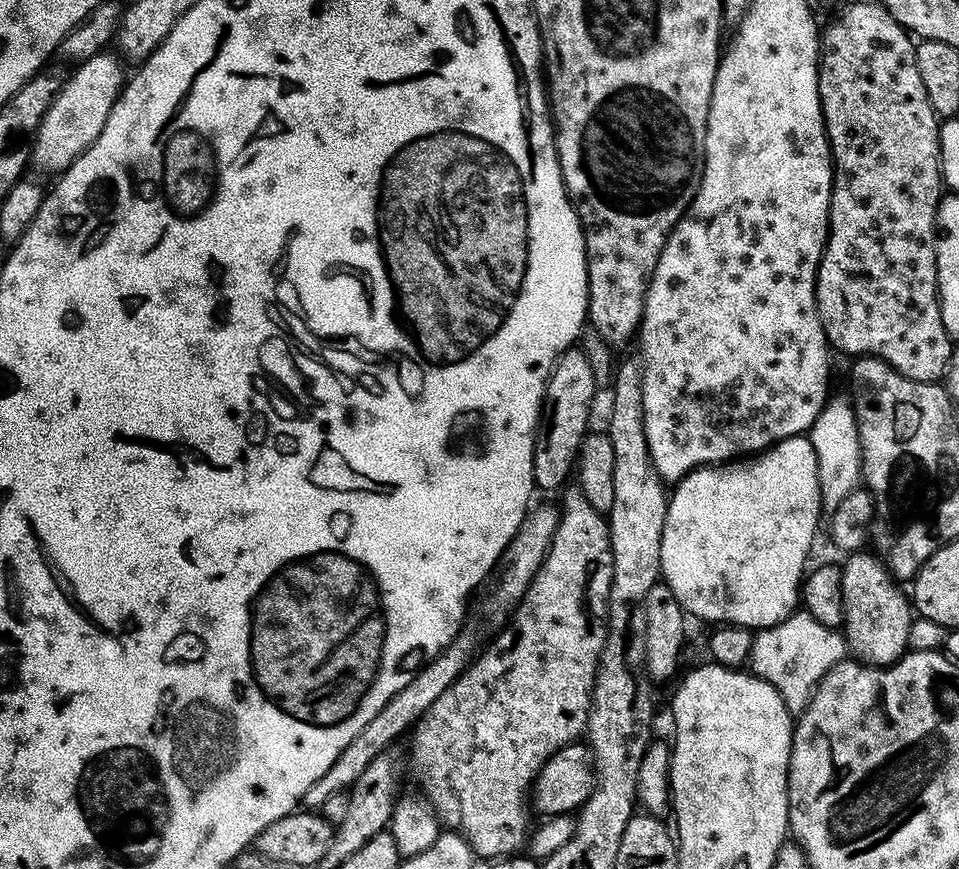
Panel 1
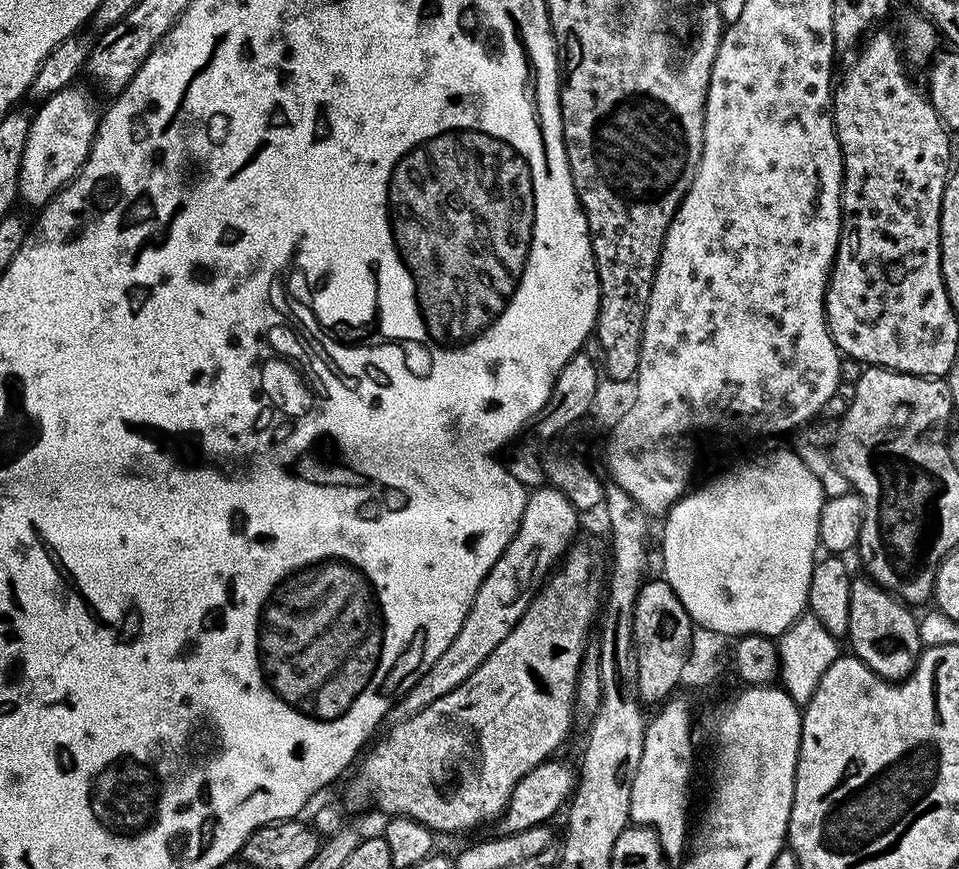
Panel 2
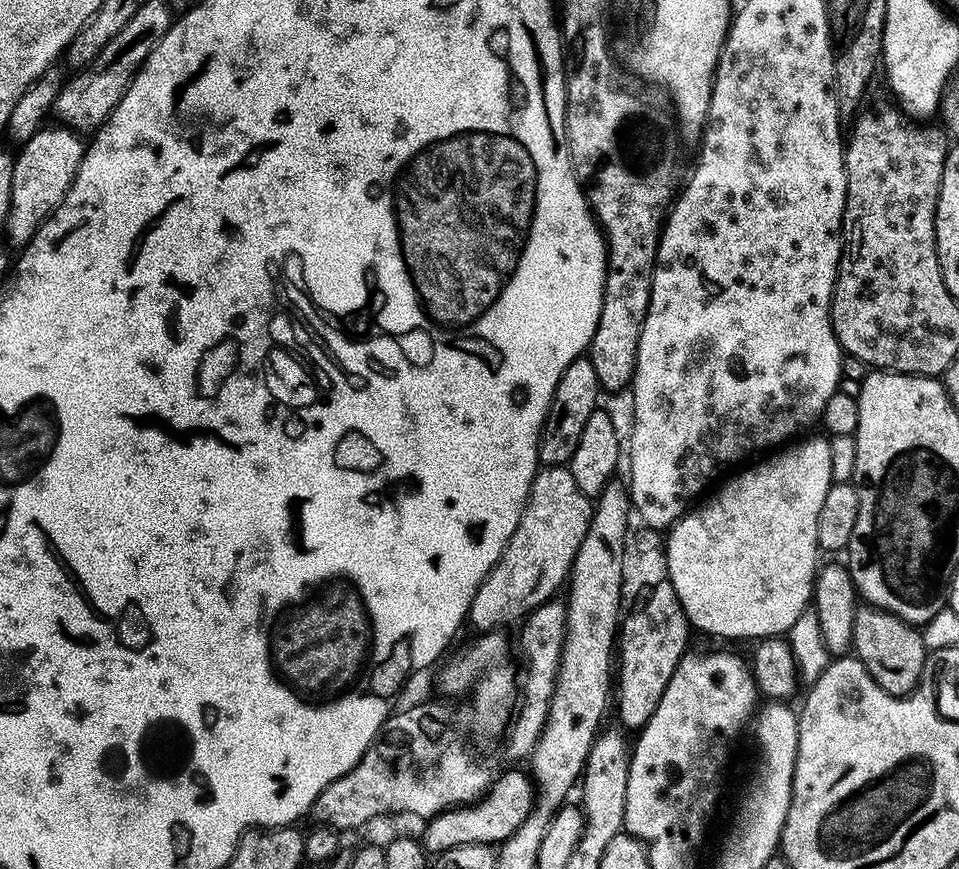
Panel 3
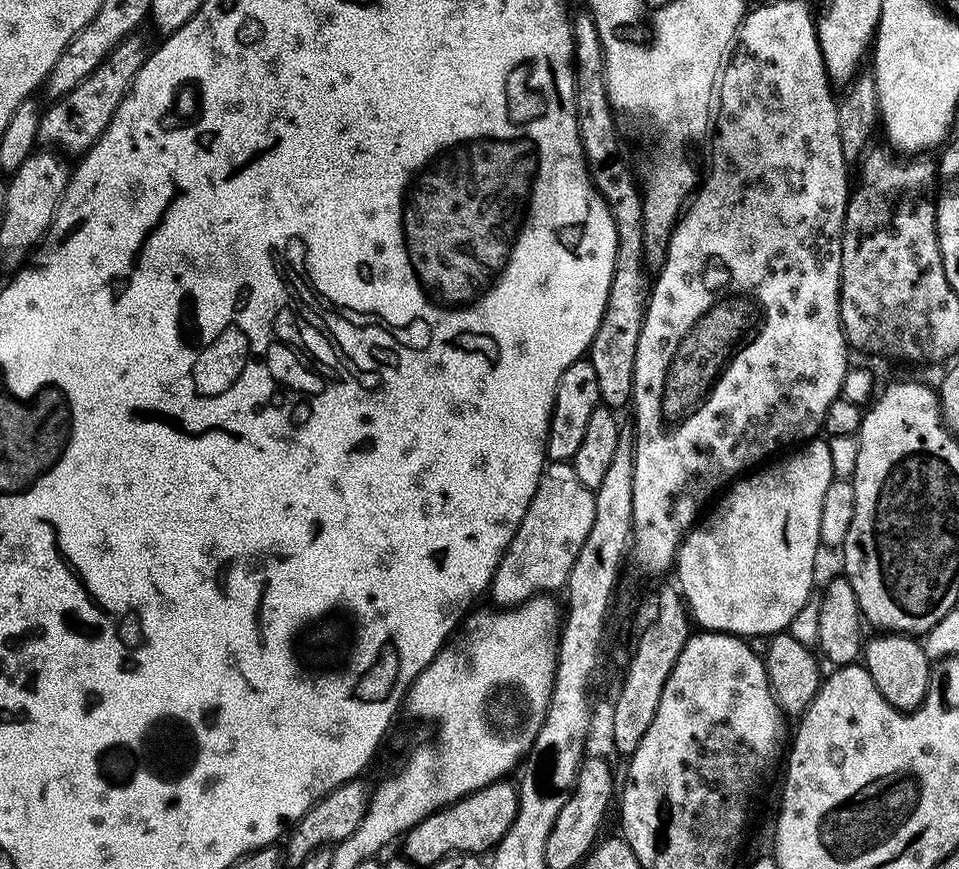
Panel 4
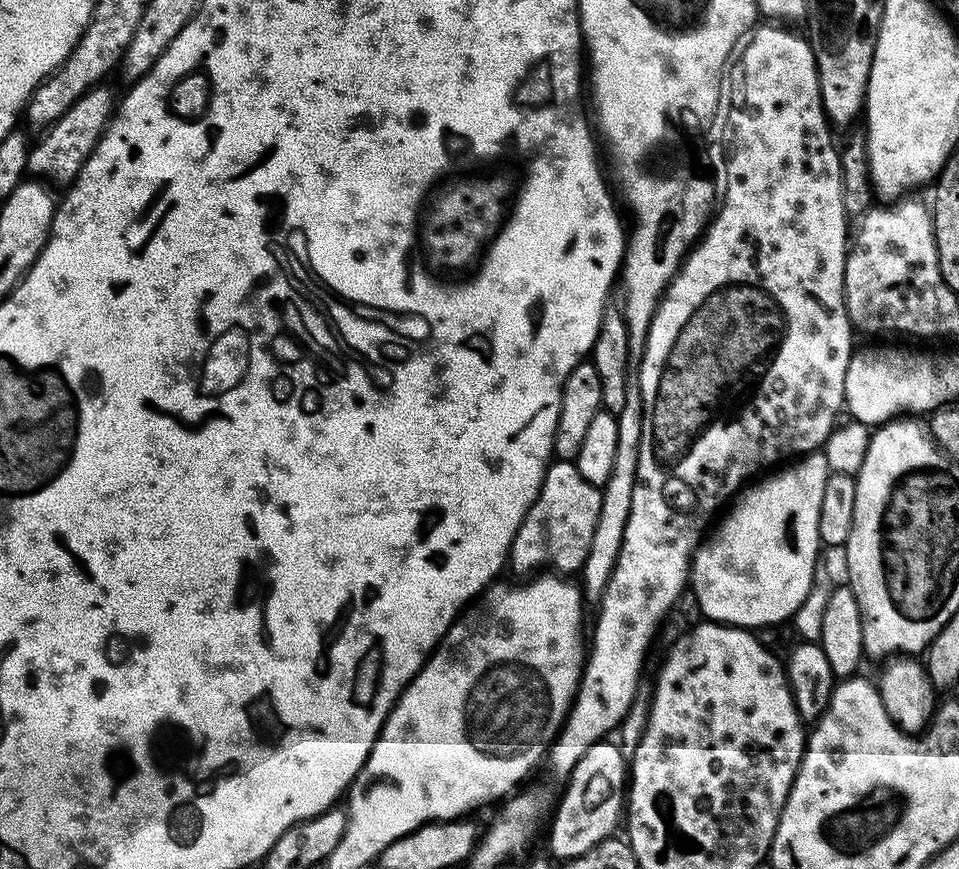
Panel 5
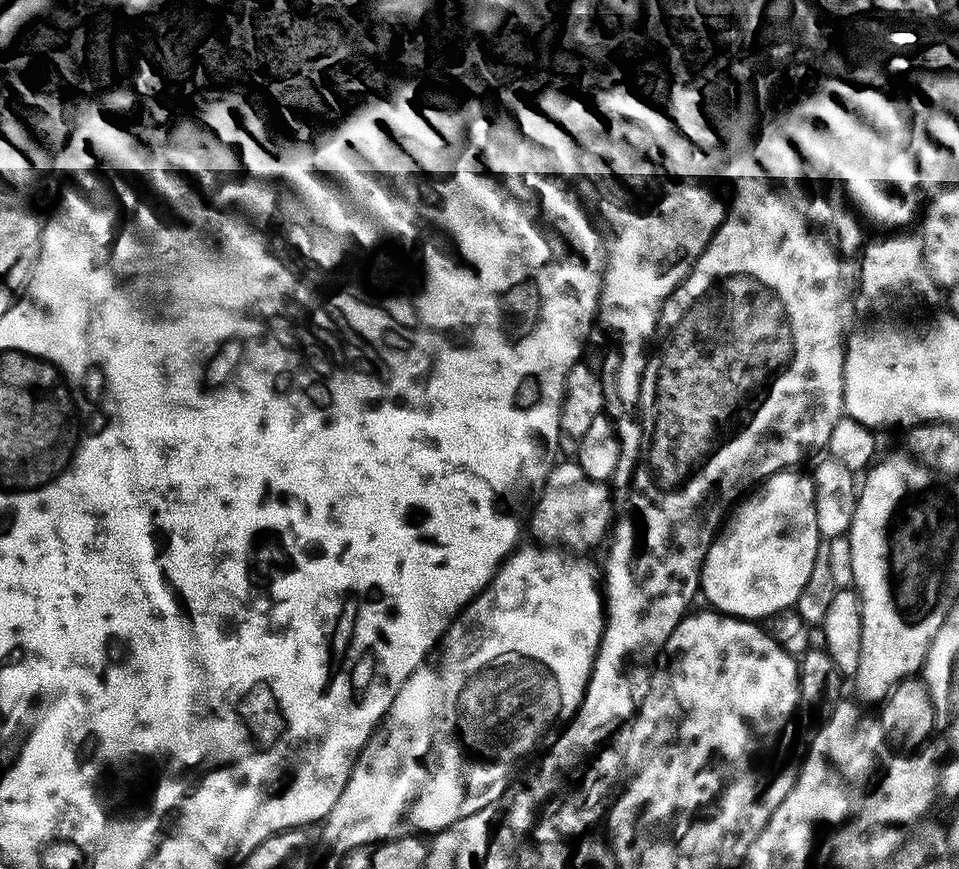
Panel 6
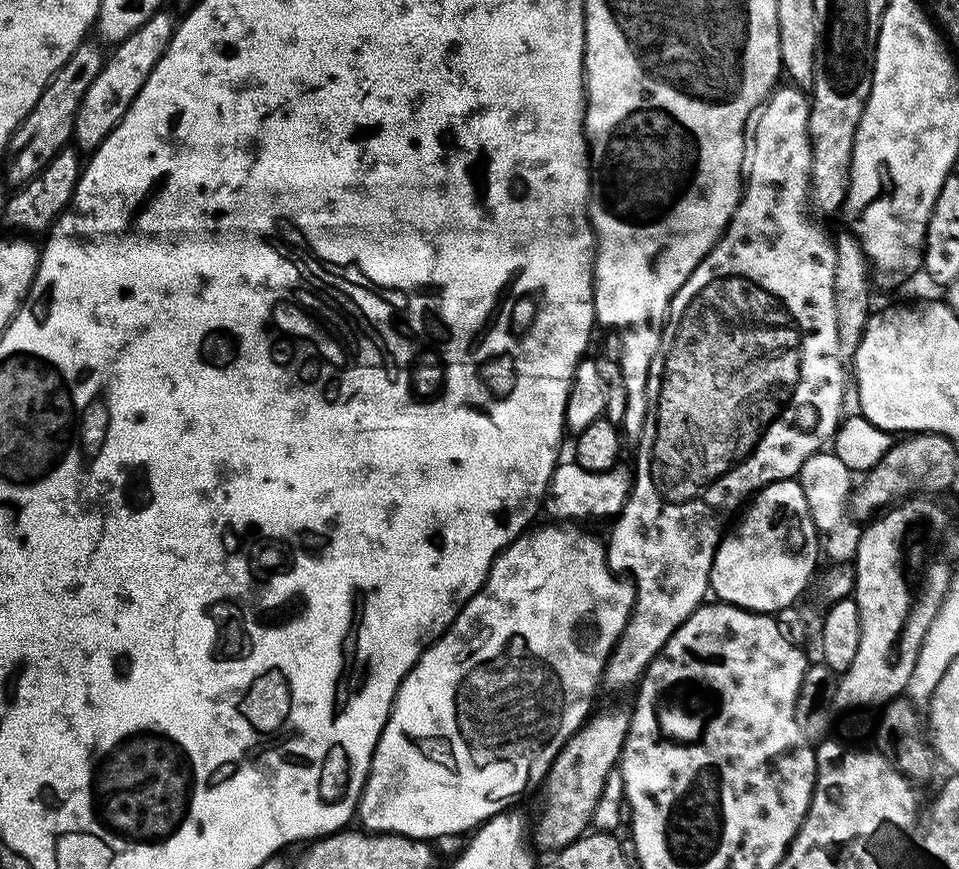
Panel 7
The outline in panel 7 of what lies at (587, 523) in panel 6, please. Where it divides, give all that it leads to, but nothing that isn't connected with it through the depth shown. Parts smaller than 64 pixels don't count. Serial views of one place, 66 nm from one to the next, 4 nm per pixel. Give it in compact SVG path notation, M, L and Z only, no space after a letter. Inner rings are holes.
M575 462L557 463L554 474L548 483L548 491L544 498L542 505L543 511L549 512L551 519L556 522L572 521L584 522L580 520L608 520L619 516L620 511L623 510L625 502L628 501L628 494L632 491L632 482L634 479L633 473L628 472L623 466L617 466L606 470L605 472L591 472L582 467L581 464Z

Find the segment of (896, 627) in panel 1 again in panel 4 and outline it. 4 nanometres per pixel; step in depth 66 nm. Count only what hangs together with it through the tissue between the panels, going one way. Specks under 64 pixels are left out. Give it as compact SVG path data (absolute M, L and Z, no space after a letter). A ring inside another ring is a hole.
M898 632L876 634L872 641L862 648L862 663L868 669L870 678L874 678L874 686L878 686L878 694L890 702L900 712L912 712L926 698L926 690L930 682L930 659L924 652L923 643L919 639Z

